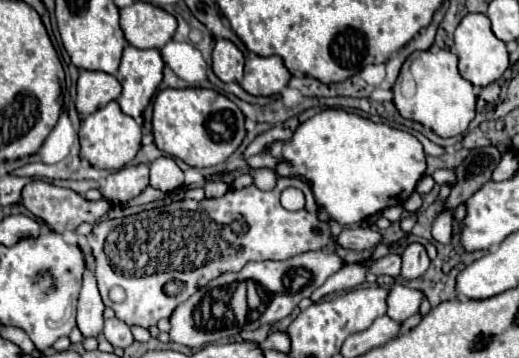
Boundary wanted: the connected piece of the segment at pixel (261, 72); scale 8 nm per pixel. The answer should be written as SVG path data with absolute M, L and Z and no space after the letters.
M250 54L244 66L244 78L240 86L252 96L274 96L288 84L290 72L278 56L256 56Z

